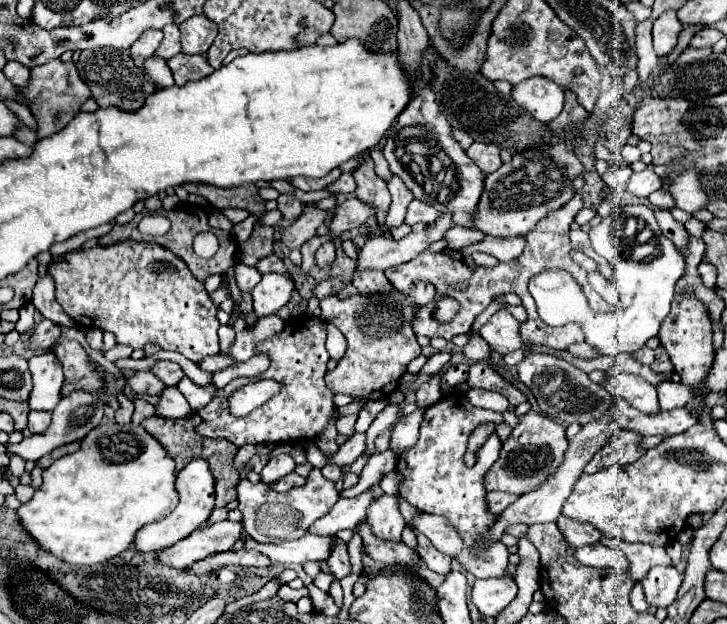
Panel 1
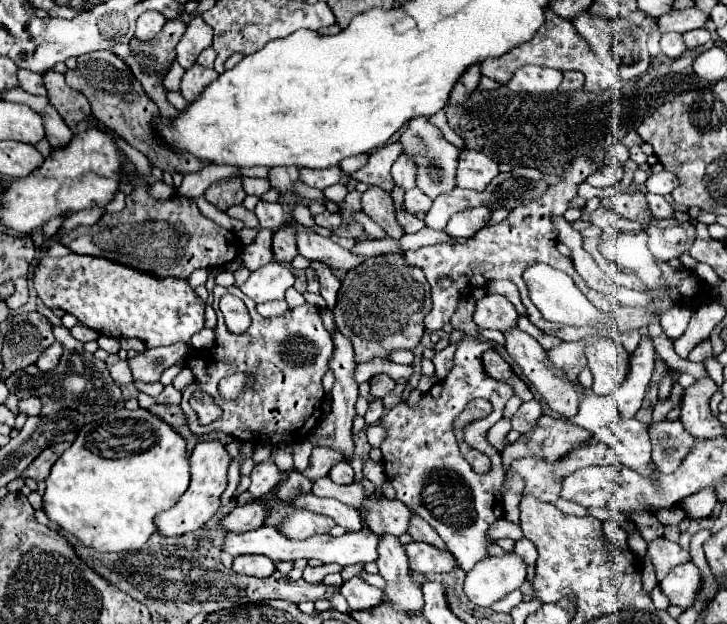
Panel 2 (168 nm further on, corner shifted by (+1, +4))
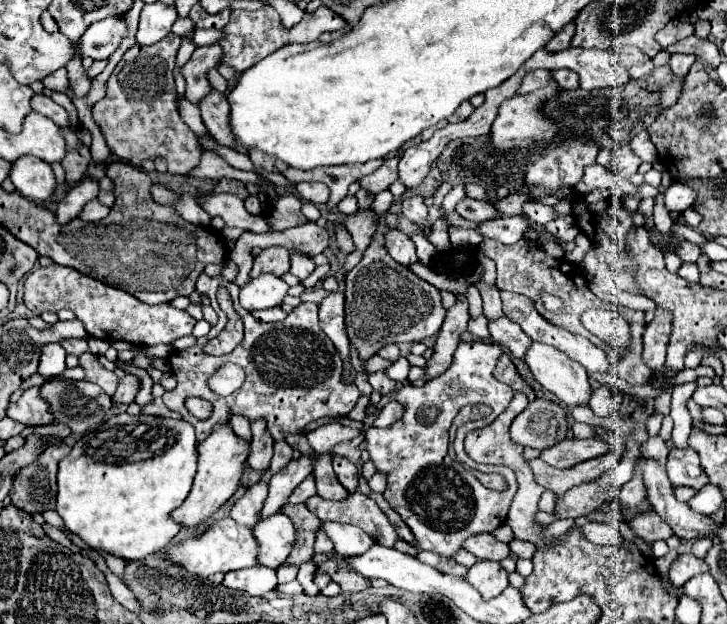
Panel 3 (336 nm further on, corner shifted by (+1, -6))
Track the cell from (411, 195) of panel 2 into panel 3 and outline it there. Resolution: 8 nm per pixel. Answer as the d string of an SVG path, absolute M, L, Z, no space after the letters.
M408 194L402 200L402 212L410 222L422 224L428 216L428 206L424 204L424 198L420 194Z

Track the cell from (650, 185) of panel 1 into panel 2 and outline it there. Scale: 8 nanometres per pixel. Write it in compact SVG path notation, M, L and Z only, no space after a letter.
M662 170L658 174L652 174L646 180L646 190L648 192L654 192L654 194L660 194L660 196L672 194L674 188L678 188L678 176L674 176L674 172Z

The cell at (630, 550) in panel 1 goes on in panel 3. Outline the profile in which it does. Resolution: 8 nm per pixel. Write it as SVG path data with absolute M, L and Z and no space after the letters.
M680 554L668 568L670 582L680 588L684 582L688 582L692 576L698 576L702 572L708 572L708 566L704 560L694 558L692 554Z

